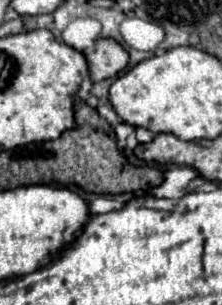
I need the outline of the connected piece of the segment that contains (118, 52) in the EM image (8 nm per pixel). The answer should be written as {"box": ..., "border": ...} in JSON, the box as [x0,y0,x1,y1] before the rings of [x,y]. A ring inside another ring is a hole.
{"box":[83,38,129,82],"border":[[[99,38],[91,48],[83,50],[83,56],[89,66],[91,82],[117,76],[129,62],[129,54],[113,38]]]}

